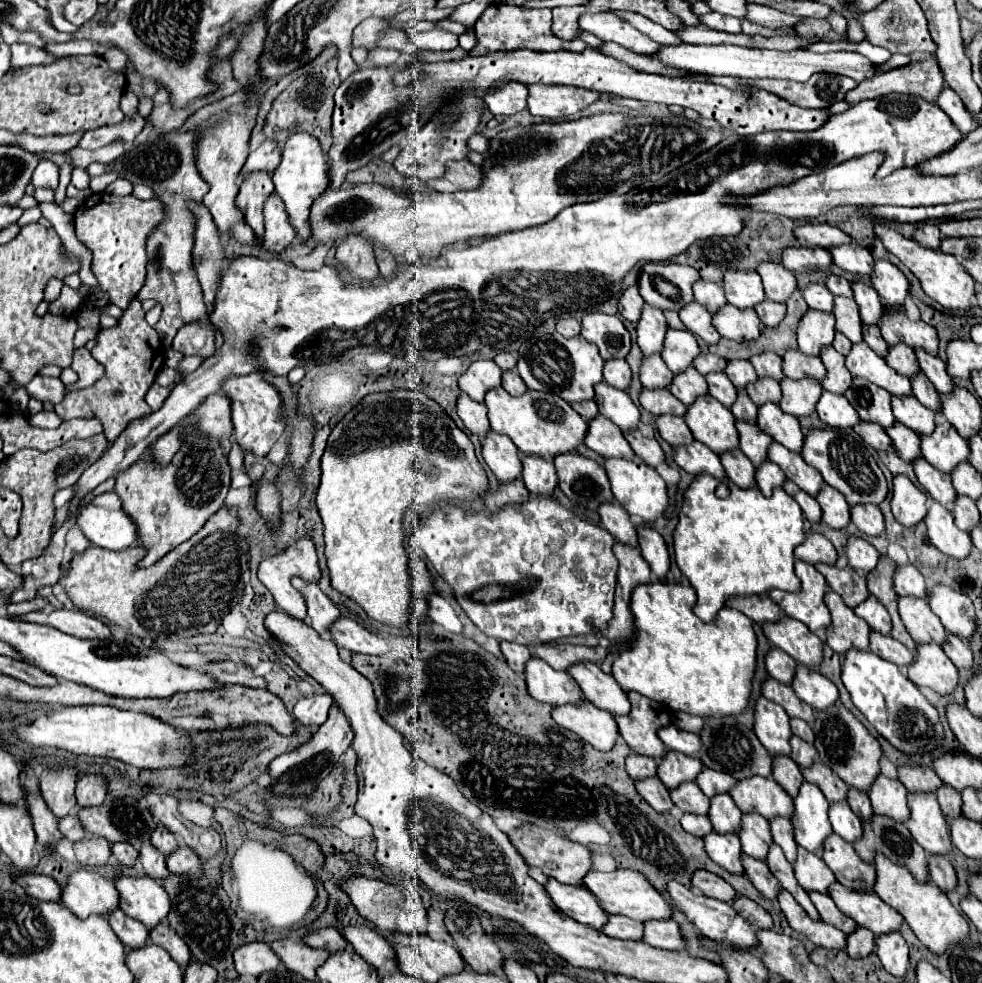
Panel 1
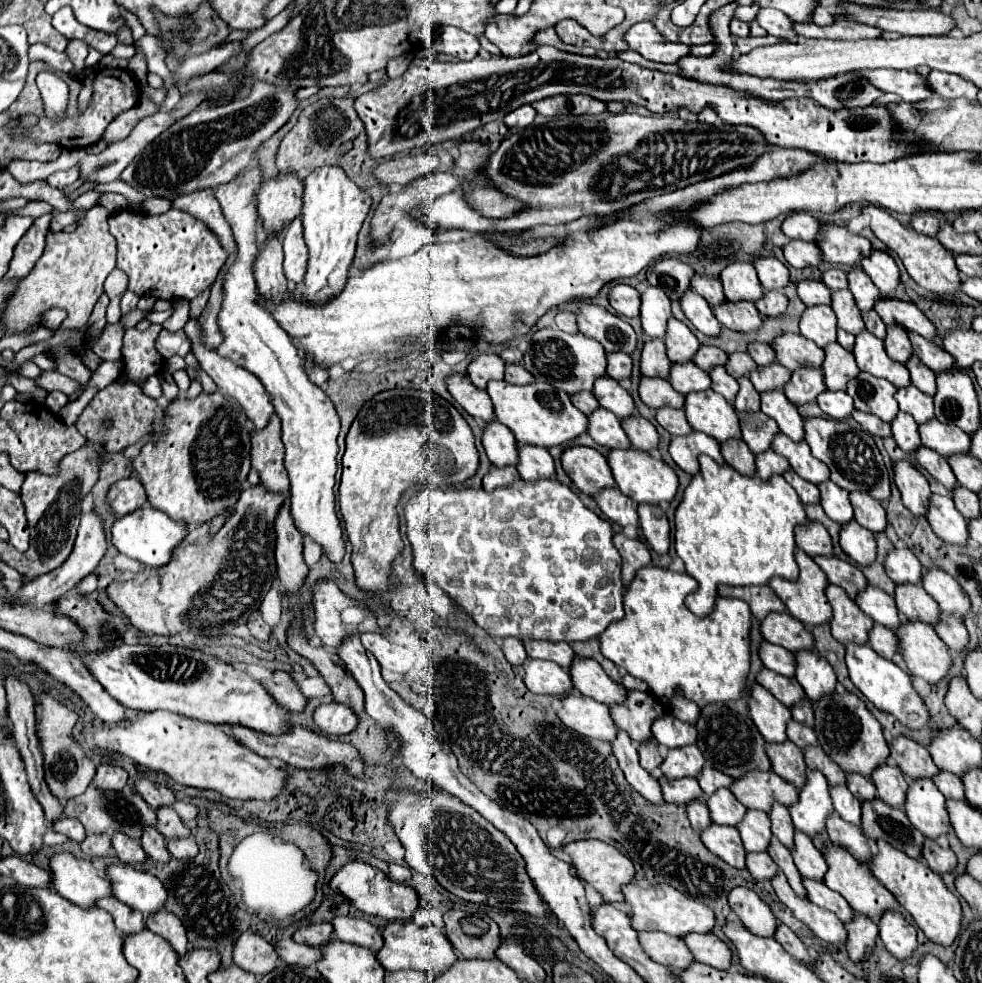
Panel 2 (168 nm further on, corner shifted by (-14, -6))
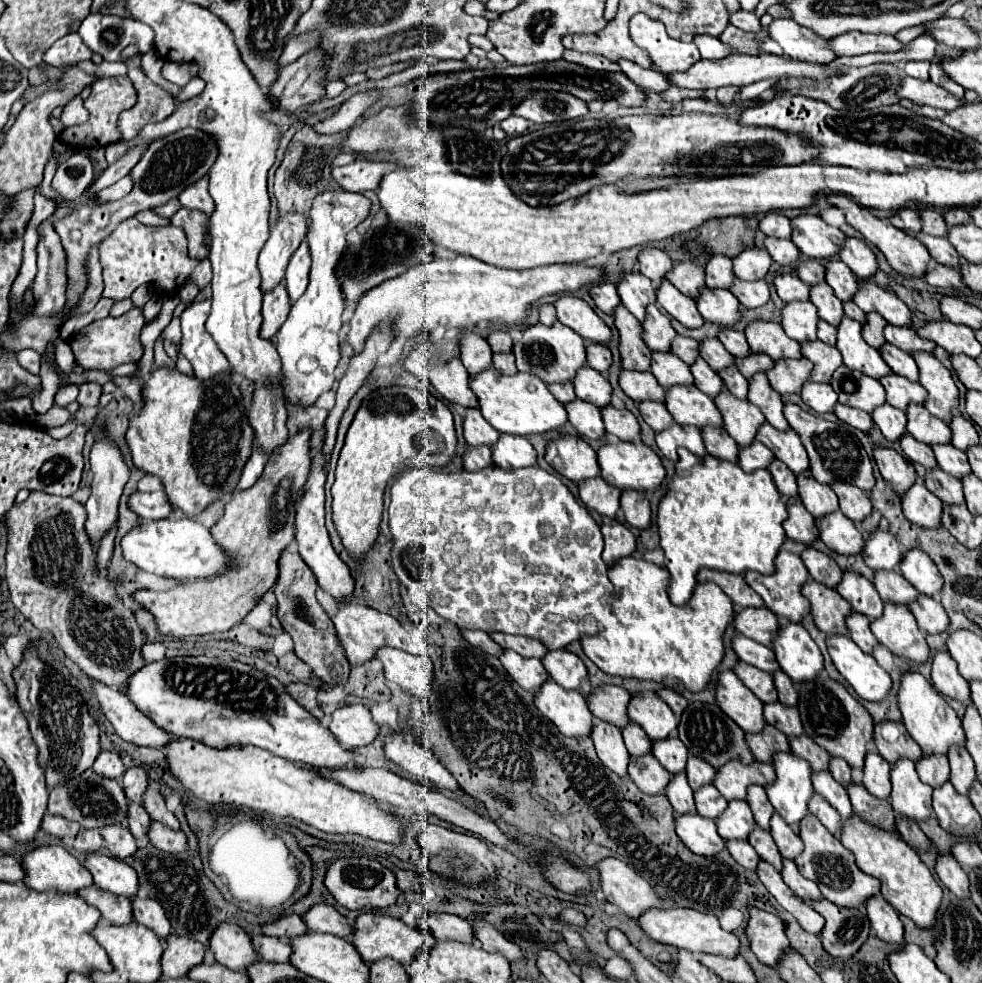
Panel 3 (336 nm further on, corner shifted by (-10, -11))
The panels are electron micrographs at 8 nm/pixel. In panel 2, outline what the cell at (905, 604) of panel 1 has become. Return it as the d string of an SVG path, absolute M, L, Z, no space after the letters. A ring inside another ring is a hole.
M896 587L896 605L898 611L908 619L908 621L924 621L932 627L938 625L940 621L940 607L938 603L924 591L924 587Z

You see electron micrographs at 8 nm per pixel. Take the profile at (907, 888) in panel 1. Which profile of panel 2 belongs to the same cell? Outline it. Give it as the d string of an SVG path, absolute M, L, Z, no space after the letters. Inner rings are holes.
M882 839L876 841L876 853L874 853L874 863L870 865L870 871L898 899L898 903L912 915L916 925L924 931L924 935L930 941L942 947L948 947L954 943L962 927L962 907L956 895L948 891L940 875L930 871L930 867L926 867L924 863L910 859L906 853L890 847Z

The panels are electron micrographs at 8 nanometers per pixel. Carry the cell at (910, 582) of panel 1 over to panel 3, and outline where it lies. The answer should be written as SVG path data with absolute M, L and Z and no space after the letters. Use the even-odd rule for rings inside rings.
M880 528L872 530L866 536L860 554L872 570L896 570L902 560L902 552L896 538Z

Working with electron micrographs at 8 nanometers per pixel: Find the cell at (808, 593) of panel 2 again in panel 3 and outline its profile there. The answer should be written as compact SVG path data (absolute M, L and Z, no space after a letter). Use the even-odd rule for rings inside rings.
M784 548L778 550L774 566L776 566L776 570L770 576L764 576L760 572L746 572L744 580L756 594L760 594L760 598L764 600L764 606L770 608L776 616L780 616L784 620L790 620L790 622L800 622L802 616L810 614L810 602L800 594L802 584L808 580L808 572L806 572L804 564L802 564L800 556L792 554L792 552L784 550Z

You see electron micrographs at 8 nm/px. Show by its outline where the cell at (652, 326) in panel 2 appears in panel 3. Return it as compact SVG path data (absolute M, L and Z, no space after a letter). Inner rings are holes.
M638 270L624 272L624 278L618 282L618 296L620 302L638 318L646 316L646 304L654 302L654 288L652 282L642 276Z

